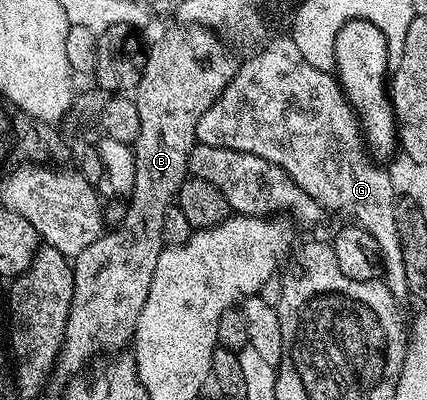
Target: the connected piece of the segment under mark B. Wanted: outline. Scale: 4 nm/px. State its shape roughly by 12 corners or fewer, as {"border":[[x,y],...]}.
{"border":[[174,26],[132,93],[136,182],[73,257],[57,367],[134,339],[196,126],[238,72]]}

